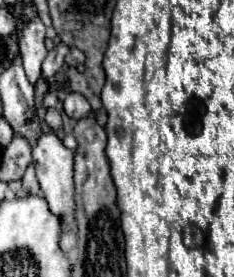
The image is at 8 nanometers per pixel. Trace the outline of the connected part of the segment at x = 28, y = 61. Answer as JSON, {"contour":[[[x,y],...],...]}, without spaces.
{"contour":[[[41,18],[33,20],[33,24],[25,24],[25,32],[21,32],[19,48],[21,48],[21,58],[23,58],[23,68],[27,72],[27,78],[31,84],[37,82],[41,76],[41,62],[47,56],[47,48],[43,44],[45,40],[45,26]]]}

